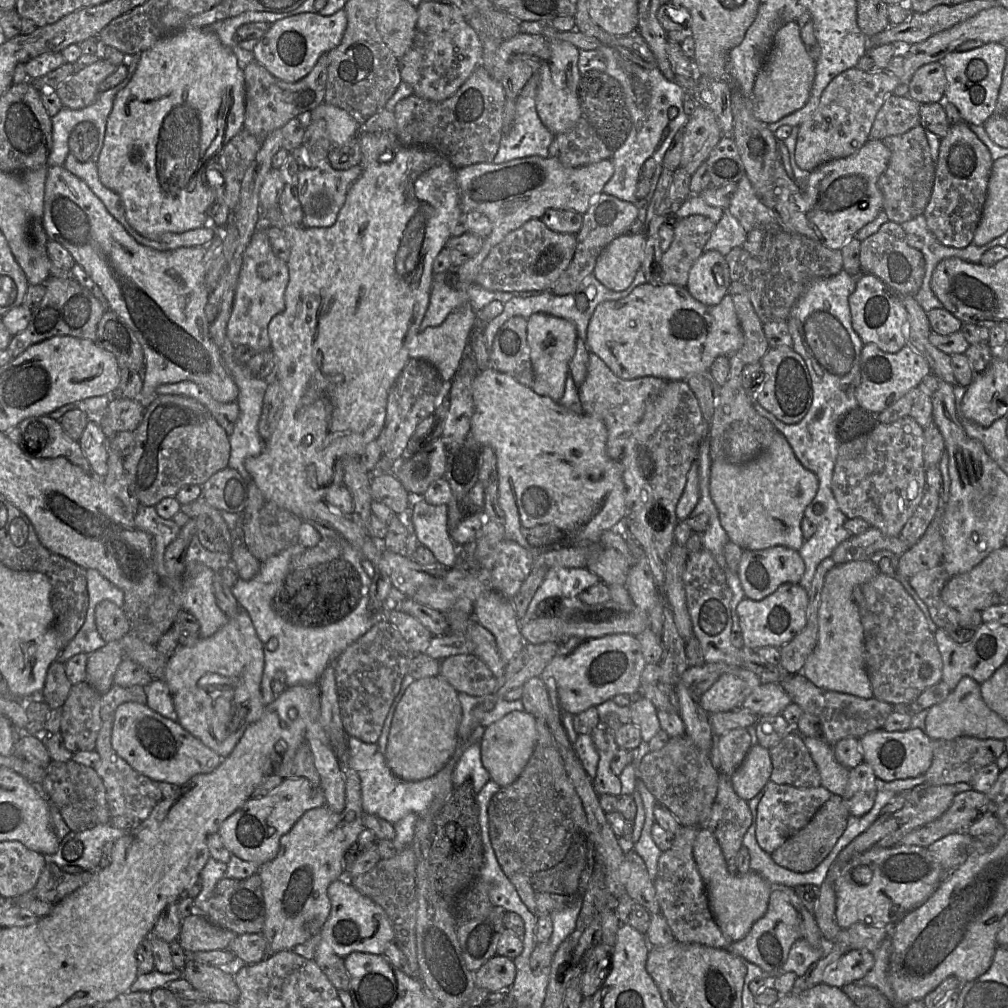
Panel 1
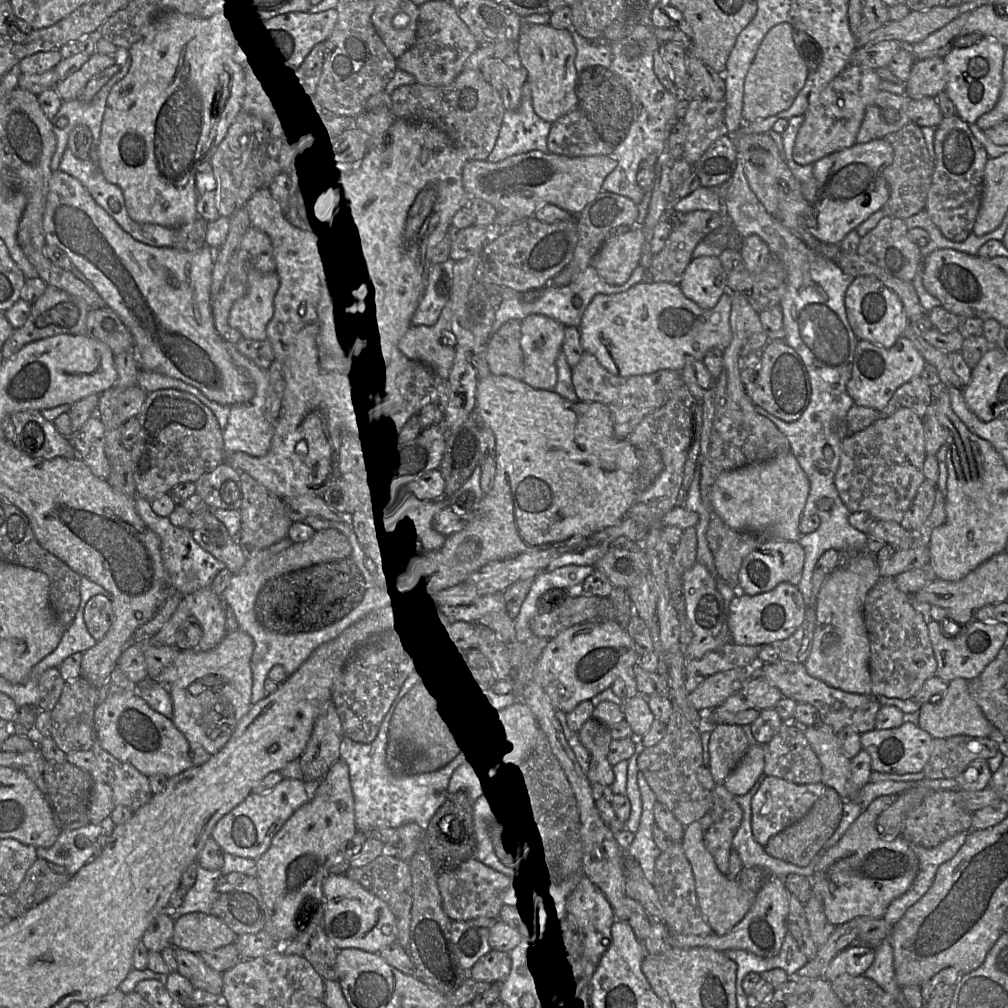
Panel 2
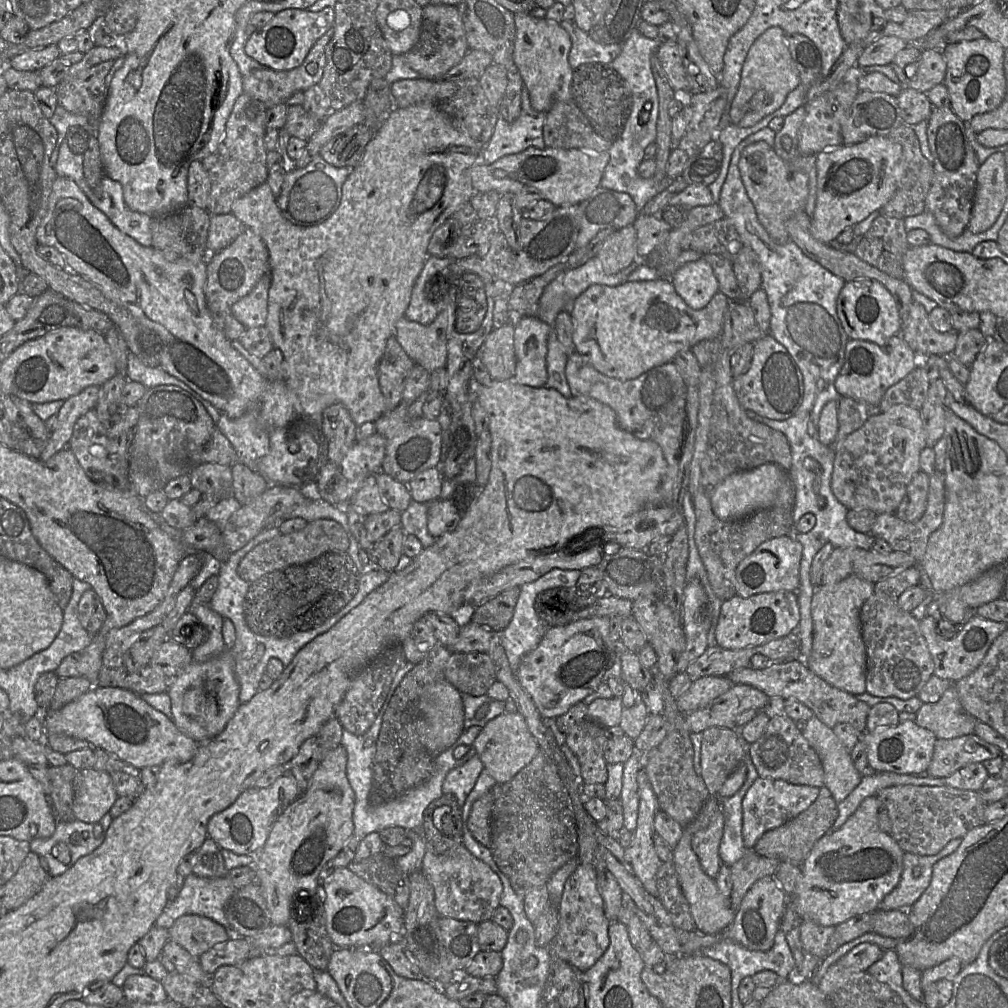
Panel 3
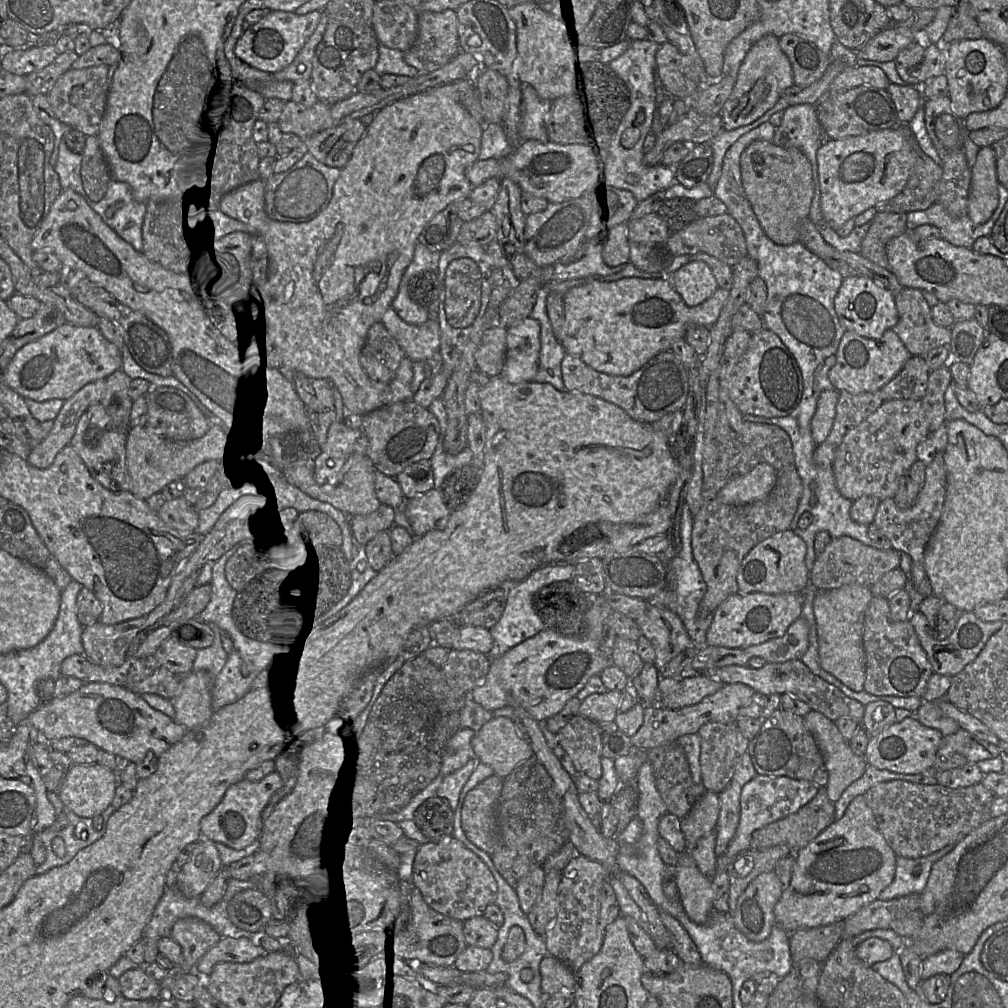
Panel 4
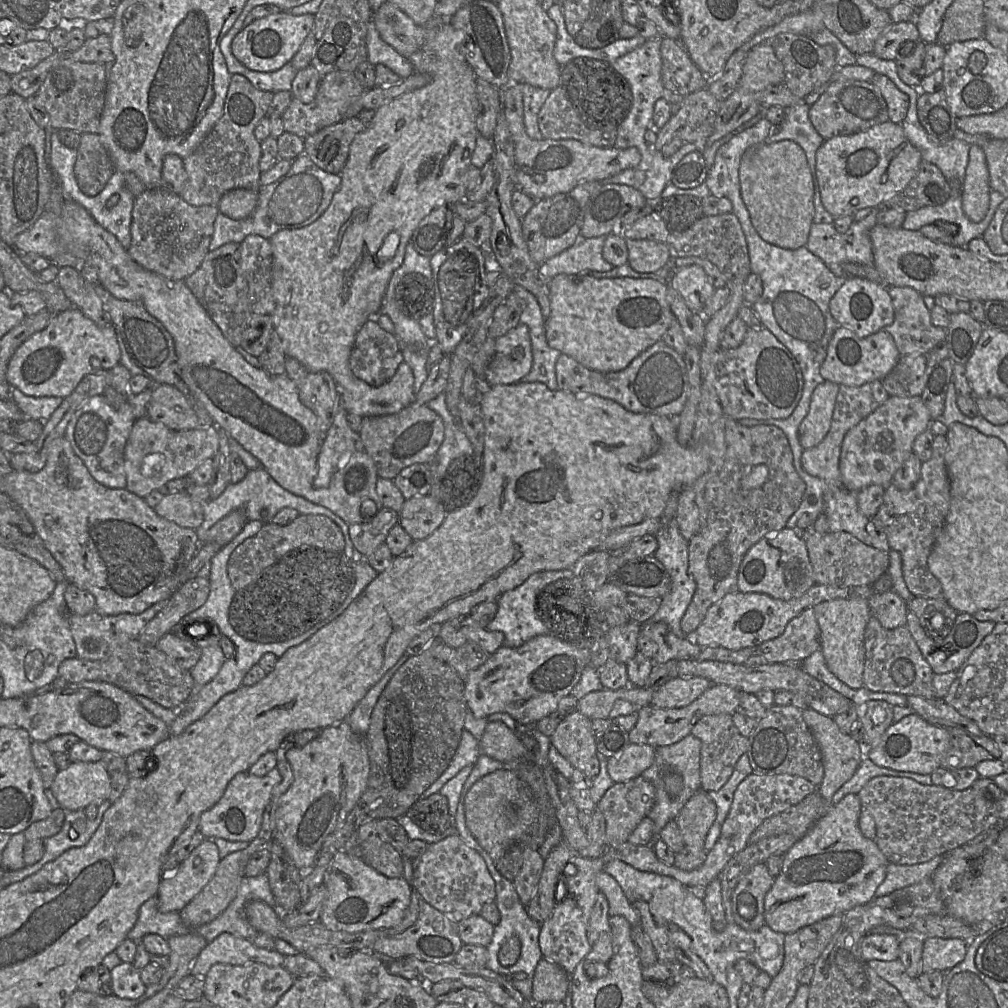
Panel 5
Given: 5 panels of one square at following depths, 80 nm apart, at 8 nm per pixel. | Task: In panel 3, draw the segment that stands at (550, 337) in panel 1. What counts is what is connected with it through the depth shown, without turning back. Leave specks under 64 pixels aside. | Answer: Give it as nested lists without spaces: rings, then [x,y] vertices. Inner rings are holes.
[[[523,316],[513,321],[517,362],[512,380],[518,384],[544,387],[548,380],[546,356],[551,327],[537,316]]]

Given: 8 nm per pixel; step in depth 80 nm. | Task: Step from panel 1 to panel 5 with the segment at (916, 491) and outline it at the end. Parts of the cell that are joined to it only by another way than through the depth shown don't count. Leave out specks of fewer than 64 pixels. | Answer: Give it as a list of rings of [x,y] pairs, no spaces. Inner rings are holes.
[[[889,396],[881,406],[845,434],[839,461],[843,487],[855,493],[873,484],[888,488],[897,469],[913,453],[913,442],[916,437],[929,428],[932,420],[921,396]]]

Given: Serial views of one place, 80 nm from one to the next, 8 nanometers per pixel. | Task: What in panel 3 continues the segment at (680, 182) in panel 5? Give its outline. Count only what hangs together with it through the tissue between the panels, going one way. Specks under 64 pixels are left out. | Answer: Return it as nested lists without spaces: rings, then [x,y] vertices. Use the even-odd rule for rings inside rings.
[[[713,139],[699,152],[692,153],[681,177],[688,185],[708,187],[719,176],[722,160],[722,144],[717,139]]]

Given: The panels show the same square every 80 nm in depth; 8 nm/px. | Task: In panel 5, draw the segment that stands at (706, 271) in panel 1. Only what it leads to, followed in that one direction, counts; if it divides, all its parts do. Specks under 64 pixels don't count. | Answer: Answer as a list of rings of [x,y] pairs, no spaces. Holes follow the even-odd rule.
[[[698,265],[674,269],[668,284],[678,291],[687,307],[696,313],[705,307],[715,291],[710,278]]]

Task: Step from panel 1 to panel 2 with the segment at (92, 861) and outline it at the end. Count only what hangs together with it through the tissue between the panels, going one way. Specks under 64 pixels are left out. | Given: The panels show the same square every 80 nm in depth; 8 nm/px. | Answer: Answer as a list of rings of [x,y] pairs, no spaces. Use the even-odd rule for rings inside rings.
[[[89,823],[86,826],[77,829],[61,829],[57,837],[56,842],[49,848],[38,847],[36,848],[37,856],[44,859],[47,862],[63,866],[69,876],[75,875],[84,865],[89,863],[95,858],[95,842],[97,838],[103,834],[103,828],[100,824]],[[77,836],[85,836],[88,839],[93,839],[89,841],[89,844],[85,848],[78,848],[75,845],[75,839]]]

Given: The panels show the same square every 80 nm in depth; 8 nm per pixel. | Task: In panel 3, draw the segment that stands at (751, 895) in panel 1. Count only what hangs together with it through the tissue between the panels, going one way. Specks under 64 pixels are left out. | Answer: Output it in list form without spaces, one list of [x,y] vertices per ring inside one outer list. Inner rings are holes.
[[[684,830],[679,844],[674,848],[673,863],[678,881],[689,903],[696,931],[710,935],[719,935],[731,925],[736,910],[731,907],[729,898],[723,896],[718,890],[715,880],[709,877],[702,869],[696,853],[692,849],[691,842],[692,835]]]

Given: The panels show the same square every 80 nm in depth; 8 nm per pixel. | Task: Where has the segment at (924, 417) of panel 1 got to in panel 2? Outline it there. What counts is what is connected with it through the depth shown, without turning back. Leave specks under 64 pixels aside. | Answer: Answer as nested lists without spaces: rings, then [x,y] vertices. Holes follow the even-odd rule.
[[[916,376],[901,385],[888,404],[880,411],[880,418],[888,418],[901,408],[909,408],[923,418],[932,402],[932,387],[922,376]]]

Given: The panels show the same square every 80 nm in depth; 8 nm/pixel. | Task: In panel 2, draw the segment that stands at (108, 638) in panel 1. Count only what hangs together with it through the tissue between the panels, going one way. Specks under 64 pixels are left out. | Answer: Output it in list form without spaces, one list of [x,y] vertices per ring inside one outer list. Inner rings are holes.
[[[109,595],[91,597],[84,608],[84,621],[96,641],[103,639],[114,621],[114,611]]]

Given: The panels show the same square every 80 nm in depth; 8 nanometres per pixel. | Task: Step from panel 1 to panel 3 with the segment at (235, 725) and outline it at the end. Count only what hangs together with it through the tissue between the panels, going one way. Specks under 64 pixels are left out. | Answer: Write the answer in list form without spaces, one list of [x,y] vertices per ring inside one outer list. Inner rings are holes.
[[[231,648],[205,662],[193,661],[179,675],[169,679],[167,692],[171,700],[172,720],[183,734],[197,743],[220,734],[241,705]]]

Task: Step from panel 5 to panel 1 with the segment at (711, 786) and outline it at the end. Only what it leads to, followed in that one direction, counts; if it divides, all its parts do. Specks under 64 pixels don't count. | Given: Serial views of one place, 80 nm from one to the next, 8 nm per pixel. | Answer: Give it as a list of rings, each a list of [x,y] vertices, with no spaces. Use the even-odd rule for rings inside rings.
[[[736,728],[717,737],[710,752],[712,765],[720,775],[731,776],[741,765],[752,746],[747,728]]]

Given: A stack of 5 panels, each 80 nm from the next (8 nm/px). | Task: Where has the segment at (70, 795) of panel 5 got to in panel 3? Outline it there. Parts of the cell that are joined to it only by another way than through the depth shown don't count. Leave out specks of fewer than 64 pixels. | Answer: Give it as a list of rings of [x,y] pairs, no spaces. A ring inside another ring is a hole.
[[[94,768],[77,769],[73,790],[74,817],[87,823],[99,822],[118,798],[111,776]]]

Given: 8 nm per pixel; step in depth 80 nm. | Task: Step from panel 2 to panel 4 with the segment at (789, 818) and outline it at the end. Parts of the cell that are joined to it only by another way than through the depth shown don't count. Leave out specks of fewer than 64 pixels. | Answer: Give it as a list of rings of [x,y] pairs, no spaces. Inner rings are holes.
[[[757,774],[747,782],[740,795],[740,819],[733,839],[725,853],[717,858],[717,870],[726,870],[731,860],[739,853],[750,849],[752,833],[772,822],[797,812],[817,794],[819,786],[807,781],[787,776]]]

